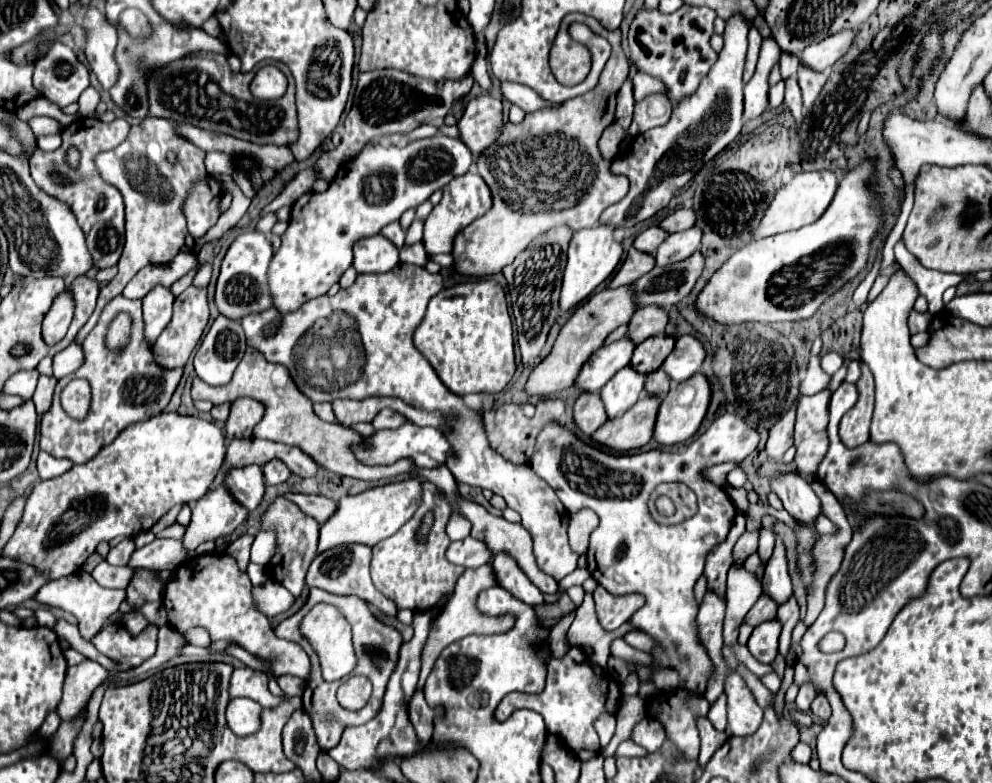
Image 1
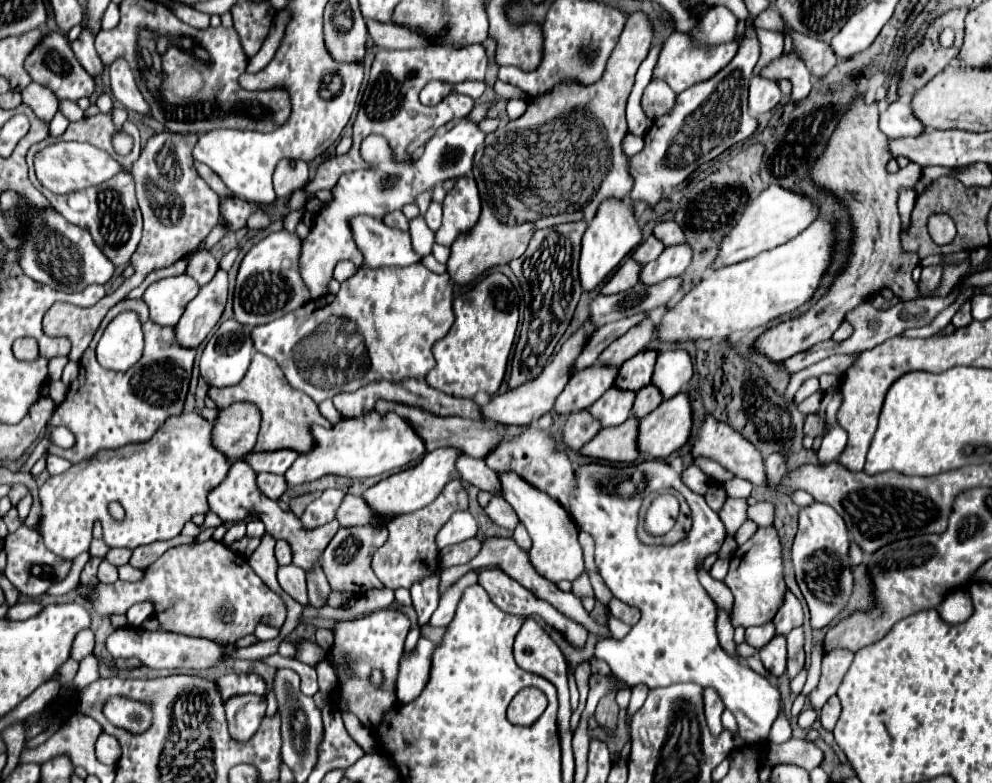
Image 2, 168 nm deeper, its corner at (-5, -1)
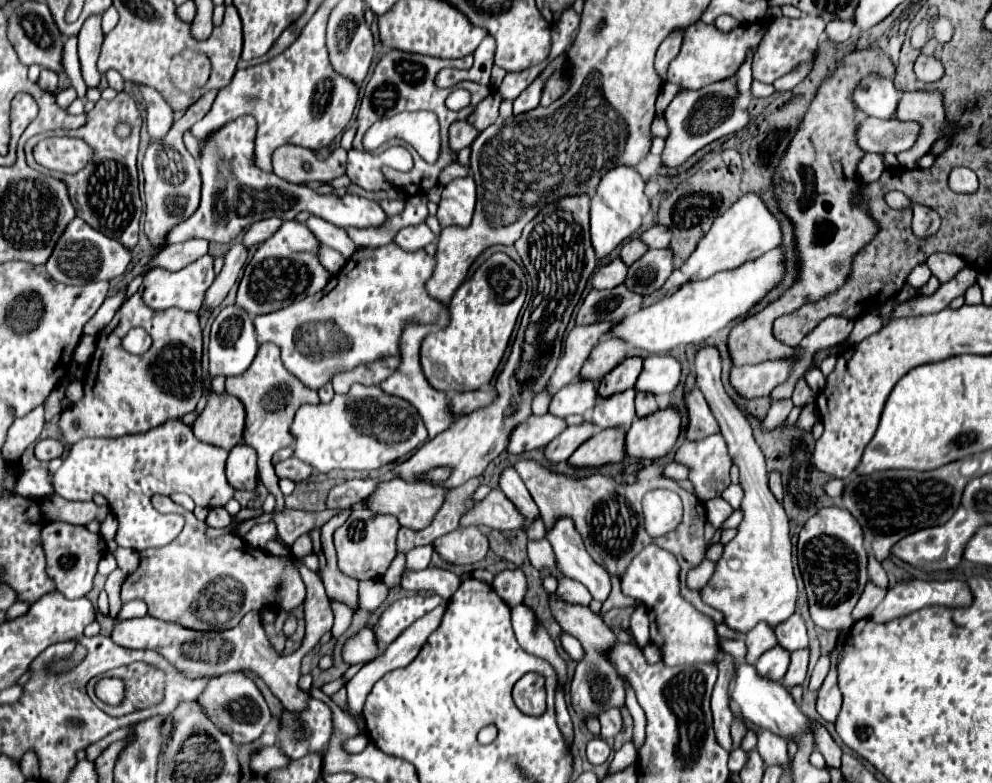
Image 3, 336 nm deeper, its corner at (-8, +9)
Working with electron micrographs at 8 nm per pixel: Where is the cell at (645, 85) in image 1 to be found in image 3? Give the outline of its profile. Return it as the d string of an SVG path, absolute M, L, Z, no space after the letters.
M766 19L758 21L758 23L750 23L750 25L738 25L736 29L728 31L728 33L722 33L714 25L708 25L702 21L690 25L686 29L680 53L668 65L668 83L678 83L688 89L700 89L700 87L706 87L708 83L716 83L716 81L734 77L738 73L740 65L746 61L748 51L756 51L756 47L760 45L760 39L764 37L764 31L768 31L768 27L770 27L770 23Z

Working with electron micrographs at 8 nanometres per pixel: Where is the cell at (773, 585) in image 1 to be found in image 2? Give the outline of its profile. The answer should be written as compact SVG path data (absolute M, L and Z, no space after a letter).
M789 589L785 591L785 601L783 601L781 609L777 611L777 615L773 617L773 623L775 623L779 635L787 635L793 627L803 625L803 607Z

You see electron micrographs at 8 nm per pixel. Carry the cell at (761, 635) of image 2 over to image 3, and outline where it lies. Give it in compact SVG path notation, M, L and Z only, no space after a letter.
M758 623L750 633L746 633L746 663L754 665L760 655L764 655L768 649L776 647L776 635L766 623Z

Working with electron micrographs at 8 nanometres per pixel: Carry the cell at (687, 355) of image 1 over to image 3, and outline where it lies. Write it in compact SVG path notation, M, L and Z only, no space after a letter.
M650 355L644 359L642 373L634 385L636 391L648 391L652 395L672 393L680 383L682 365L666 355Z

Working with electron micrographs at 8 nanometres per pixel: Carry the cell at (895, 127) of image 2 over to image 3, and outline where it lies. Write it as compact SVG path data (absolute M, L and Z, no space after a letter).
M878 75L864 77L852 91L854 105L868 117L878 119L890 119L890 115L896 111L900 97L902 93L896 91L894 83Z

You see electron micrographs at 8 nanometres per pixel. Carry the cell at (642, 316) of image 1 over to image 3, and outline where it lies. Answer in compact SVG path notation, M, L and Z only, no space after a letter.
M614 337L600 339L598 345L592 349L590 357L586 359L586 363L582 365L582 371L580 371L578 377L590 379L590 381L602 379L608 371L612 371L626 357L624 347L626 345L620 339L614 339Z

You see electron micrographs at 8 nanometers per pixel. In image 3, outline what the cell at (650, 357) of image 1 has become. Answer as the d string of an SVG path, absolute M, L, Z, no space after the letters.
M626 357L618 367L614 367L610 373L606 373L598 385L598 397L610 397L614 393L622 393L630 387L634 387L638 375L642 371L642 359L640 357Z

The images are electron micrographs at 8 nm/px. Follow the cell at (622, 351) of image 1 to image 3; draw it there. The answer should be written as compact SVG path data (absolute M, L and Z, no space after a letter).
M572 381L570 385L562 387L550 403L550 413L566 419L568 415L584 415L590 413L590 409L594 407L596 401L596 387L598 381Z

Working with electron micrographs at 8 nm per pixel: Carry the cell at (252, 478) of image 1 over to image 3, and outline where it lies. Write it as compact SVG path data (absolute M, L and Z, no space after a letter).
M296 457L280 461L278 465L274 465L274 469L278 477L288 477L292 481L304 481L312 475L312 467L308 467L308 463L300 463L300 459Z

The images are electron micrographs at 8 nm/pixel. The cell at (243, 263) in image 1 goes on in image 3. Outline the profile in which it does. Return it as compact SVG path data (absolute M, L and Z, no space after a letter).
M284 221L270 239L258 245L248 267L244 267L236 303L250 315L264 315L322 291L330 281L330 273L318 261L318 247L320 241L306 225L298 221Z

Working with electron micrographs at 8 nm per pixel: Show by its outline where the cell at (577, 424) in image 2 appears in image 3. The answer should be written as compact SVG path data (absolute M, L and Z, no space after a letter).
M582 423L582 425L572 425L568 431L558 435L550 445L546 445L544 455L552 463L562 463L568 461L568 457L588 439L594 435L594 425L592 423Z

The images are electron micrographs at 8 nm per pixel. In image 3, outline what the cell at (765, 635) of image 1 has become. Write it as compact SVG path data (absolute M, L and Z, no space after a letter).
M774 647L770 649L768 653L764 653L758 663L756 663L756 673L760 677L766 677L766 679L772 679L772 681L780 681L788 669L788 663L790 663L790 655L788 651L784 651L782 647Z

